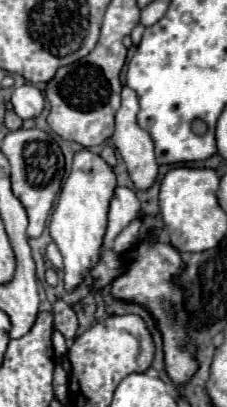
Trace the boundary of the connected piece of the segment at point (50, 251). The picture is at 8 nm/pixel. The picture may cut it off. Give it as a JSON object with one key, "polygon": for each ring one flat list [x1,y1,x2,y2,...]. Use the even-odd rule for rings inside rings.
{"polygon":[[54,242,48,244,48,248,46,248,46,256,48,256,48,260,54,264,54,268,58,268,58,270,64,268,64,264,62,264,62,254,60,254,60,250,58,250,58,246,56,246]]}

